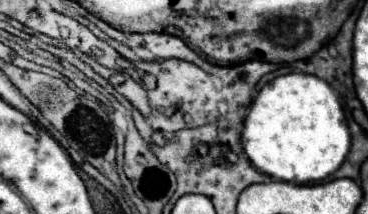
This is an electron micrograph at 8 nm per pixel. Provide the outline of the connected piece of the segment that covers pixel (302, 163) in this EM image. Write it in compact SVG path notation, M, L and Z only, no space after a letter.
M285 74L265 84L251 104L241 134L243 150L257 170L291 184L319 182L345 160L351 136L335 90L311 74Z

